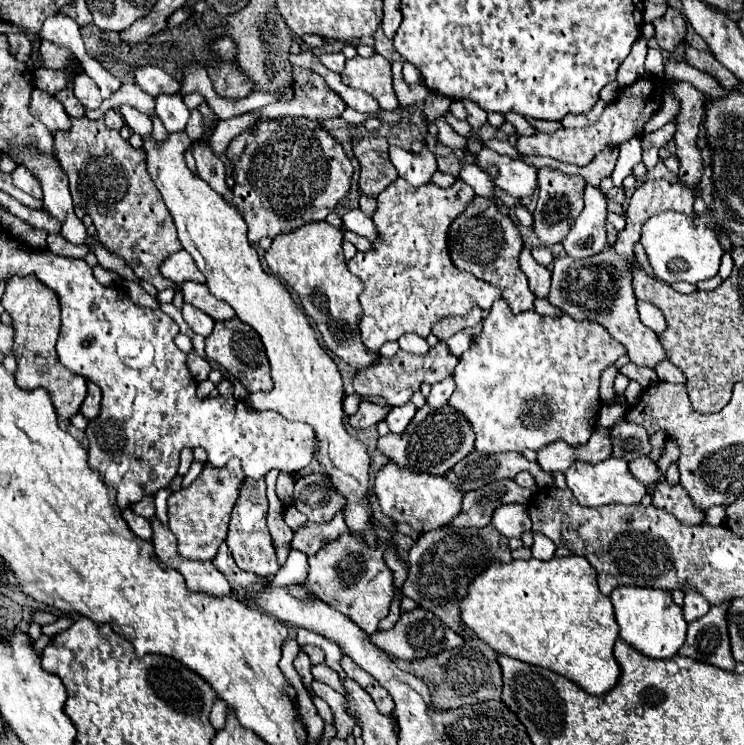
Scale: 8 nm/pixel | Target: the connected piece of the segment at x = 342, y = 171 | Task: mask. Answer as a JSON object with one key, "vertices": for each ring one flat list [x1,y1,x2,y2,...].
{"vertices":[[258,118,258,120,252,124,252,128,242,130,242,132,230,142,230,146,228,146,228,160,230,160,230,164,236,164,236,162,238,162,238,172,234,172,236,184,234,184,234,188,232,188,232,192,234,192,232,204,238,208,238,212,240,212,242,218,244,218,244,222,248,224,248,240,250,240,250,242,258,242,258,240,264,238,264,236,274,238,276,234,292,232,292,230,296,230,298,226,302,226,302,224,306,224,306,222,324,220,324,218,336,208,336,204,350,194,350,180,352,180,352,174,354,174,352,162,350,162,350,158,346,156,342,144,340,144,318,120,310,120,310,118,274,118,274,120,270,120,270,118]]}

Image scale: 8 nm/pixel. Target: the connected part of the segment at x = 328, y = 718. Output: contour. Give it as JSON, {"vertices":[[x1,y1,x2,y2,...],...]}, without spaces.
{"vertices":[[312,694,312,702,314,702,314,708,316,708,316,712,318,712,318,716,326,722,326,724,334,724,334,716,332,716,332,710,330,710,330,706,322,700,322,698,318,698,316,694]]}

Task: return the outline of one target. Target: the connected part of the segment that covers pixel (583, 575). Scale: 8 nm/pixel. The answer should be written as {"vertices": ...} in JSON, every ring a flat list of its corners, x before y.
{"vertices":[[584,556,552,558,548,562,512,560,510,564,492,562,470,586,468,596,462,604,462,622,480,640,488,642,496,652,528,662,532,666,548,668,574,684,584,692,602,696,612,690,620,680,620,666,614,658,614,642,618,640,618,624,614,608,608,596,596,586,598,572]]}

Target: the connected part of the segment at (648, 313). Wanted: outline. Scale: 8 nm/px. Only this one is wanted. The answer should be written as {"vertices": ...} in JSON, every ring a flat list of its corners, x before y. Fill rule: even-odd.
{"vertices":[[638,300,638,312,640,312,640,320,644,322,644,326,652,328,656,334,660,334,660,332,666,328,664,314,662,314,660,308,656,308,652,302,642,302,642,300]]}

